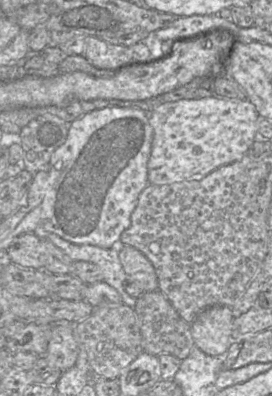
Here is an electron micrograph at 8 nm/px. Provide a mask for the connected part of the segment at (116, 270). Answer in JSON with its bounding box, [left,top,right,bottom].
[34,230,136,309]

